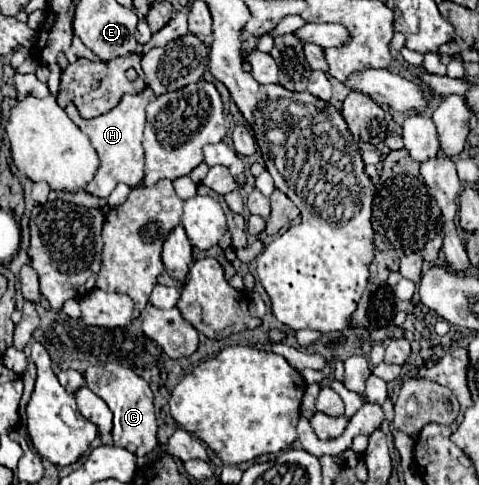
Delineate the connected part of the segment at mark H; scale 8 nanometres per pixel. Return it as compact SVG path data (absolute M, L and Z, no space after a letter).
M144 89L136 95L124 95L122 101L108 113L96 117L96 119L82 119L74 105L66 107L68 117L80 127L82 133L86 133L92 141L92 147L100 155L100 169L92 183L86 185L86 191L96 197L108 197L112 189L118 183L126 183L128 187L136 187L144 179L144 149L142 149L142 131L146 121L146 105L154 101L156 95L152 89Z

